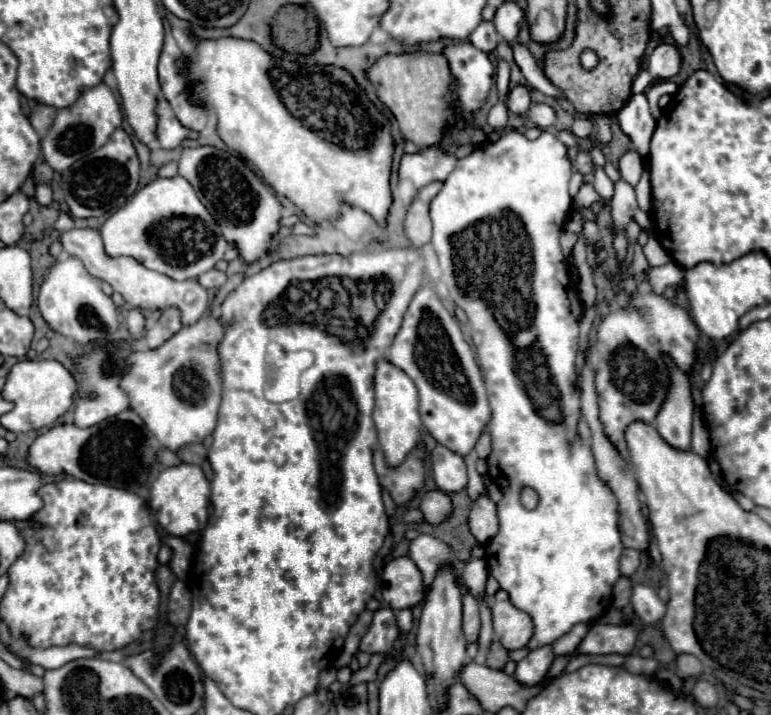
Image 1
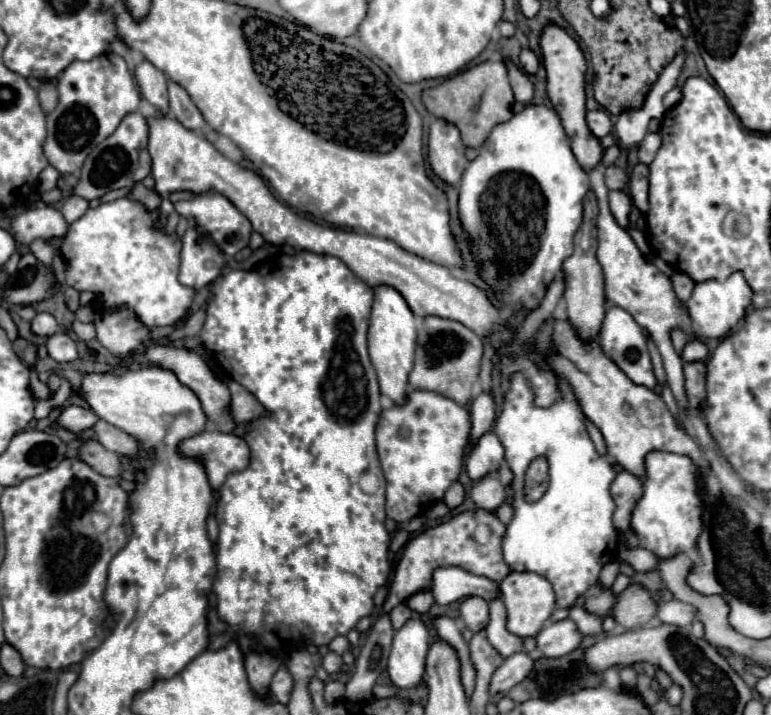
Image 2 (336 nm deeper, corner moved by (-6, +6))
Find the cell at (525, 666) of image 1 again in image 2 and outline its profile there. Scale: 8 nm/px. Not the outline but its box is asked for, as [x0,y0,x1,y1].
[537,618,583,658]

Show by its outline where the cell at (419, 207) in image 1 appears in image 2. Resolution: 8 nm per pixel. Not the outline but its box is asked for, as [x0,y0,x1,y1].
[429,118,467,184]

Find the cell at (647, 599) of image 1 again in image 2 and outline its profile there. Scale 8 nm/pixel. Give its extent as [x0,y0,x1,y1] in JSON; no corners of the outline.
[657,600,695,626]

